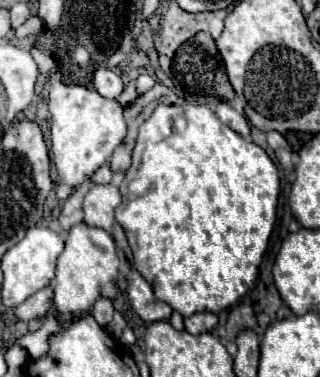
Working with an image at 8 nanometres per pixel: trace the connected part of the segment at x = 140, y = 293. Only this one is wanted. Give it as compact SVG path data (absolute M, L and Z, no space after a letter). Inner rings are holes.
M130 269L128 275L128 299L130 305L134 307L134 311L140 315L140 319L144 319L146 323L154 323L154 321L168 321L172 315L172 307L166 305L164 301L158 301L154 297L154 291L150 289L150 285L146 283L146 279L136 271Z

